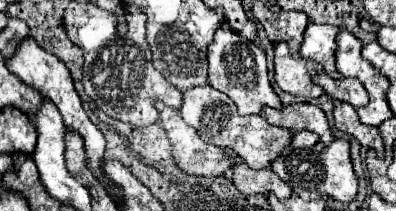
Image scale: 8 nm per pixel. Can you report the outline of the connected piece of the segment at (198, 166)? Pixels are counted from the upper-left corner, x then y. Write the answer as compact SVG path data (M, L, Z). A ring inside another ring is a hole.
M156 104L160 112L160 122L174 146L174 158L178 166L186 174L200 174L200 176L222 176L226 174L236 162L238 156L224 148L204 144L194 128L190 128L178 110L168 108L166 104Z

